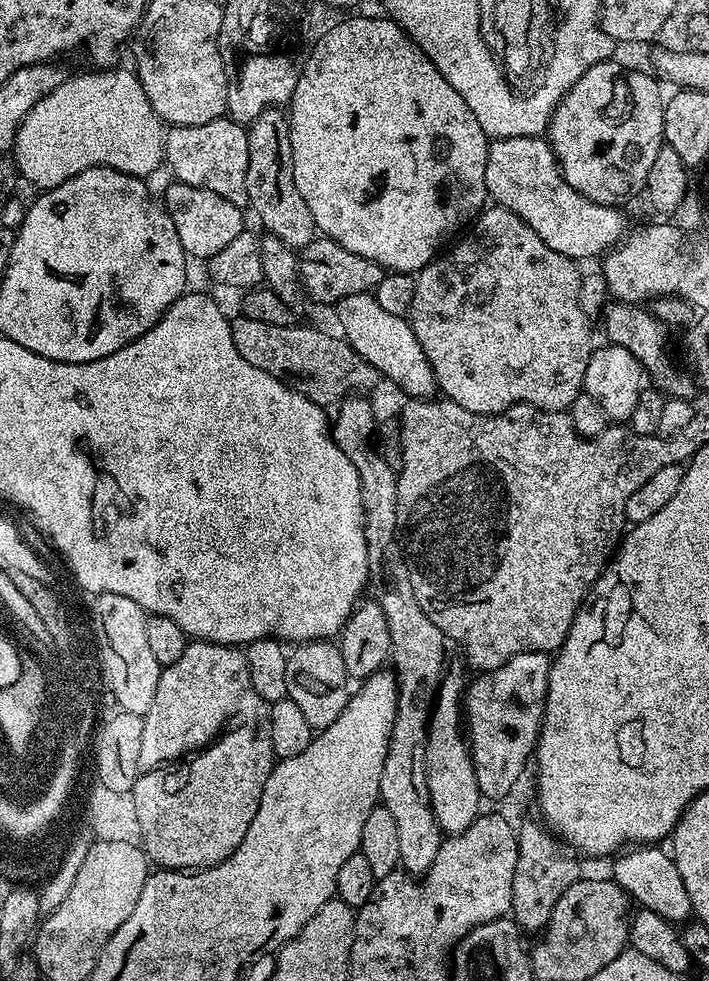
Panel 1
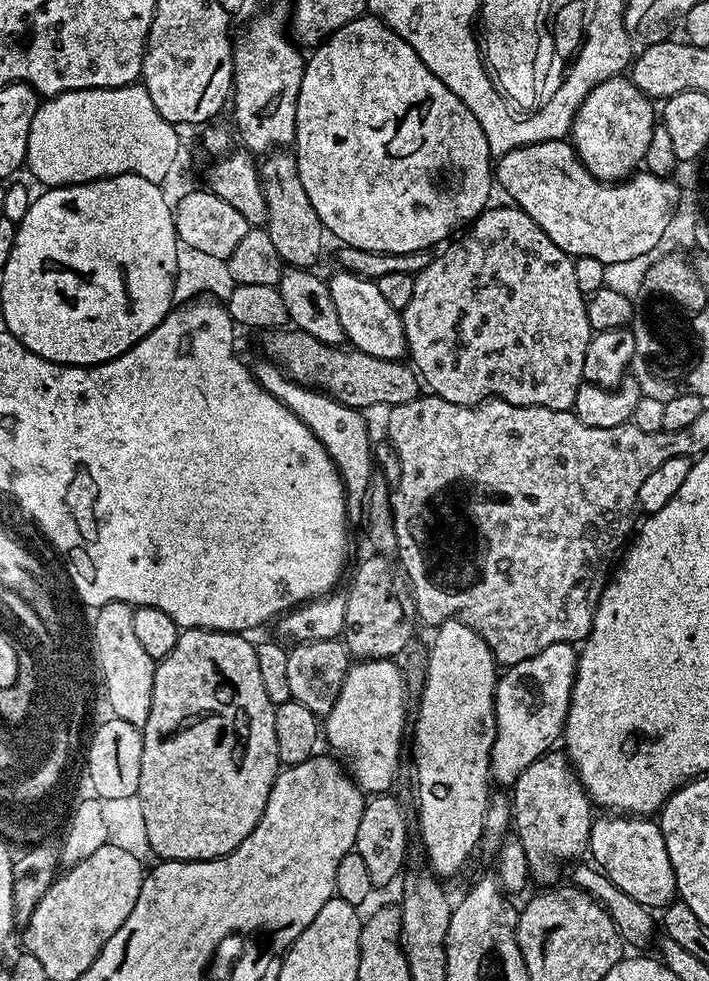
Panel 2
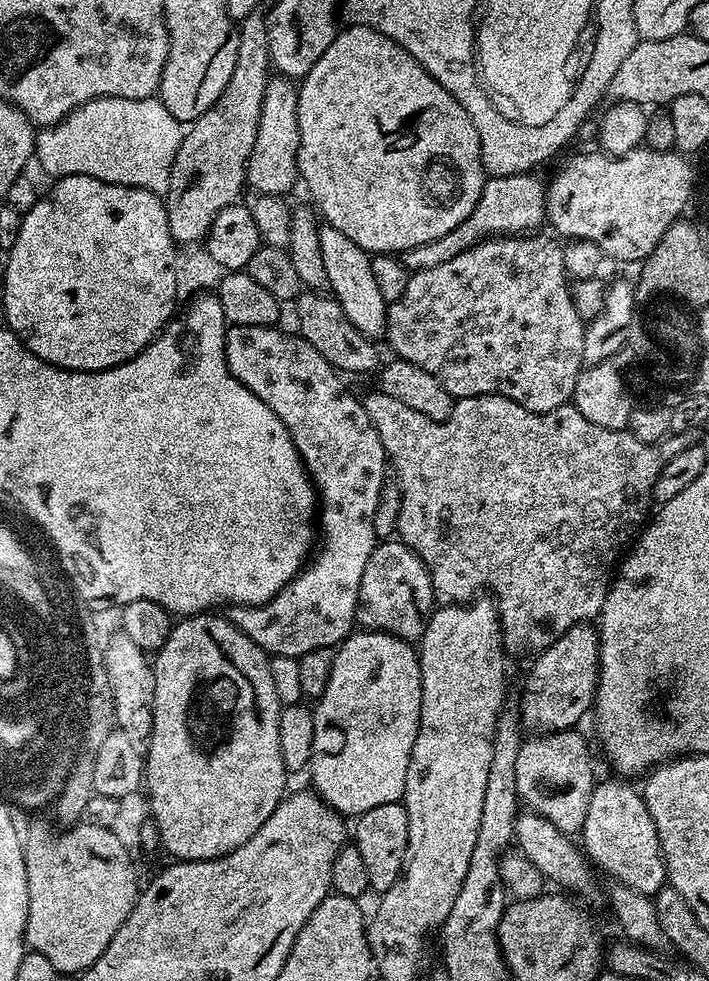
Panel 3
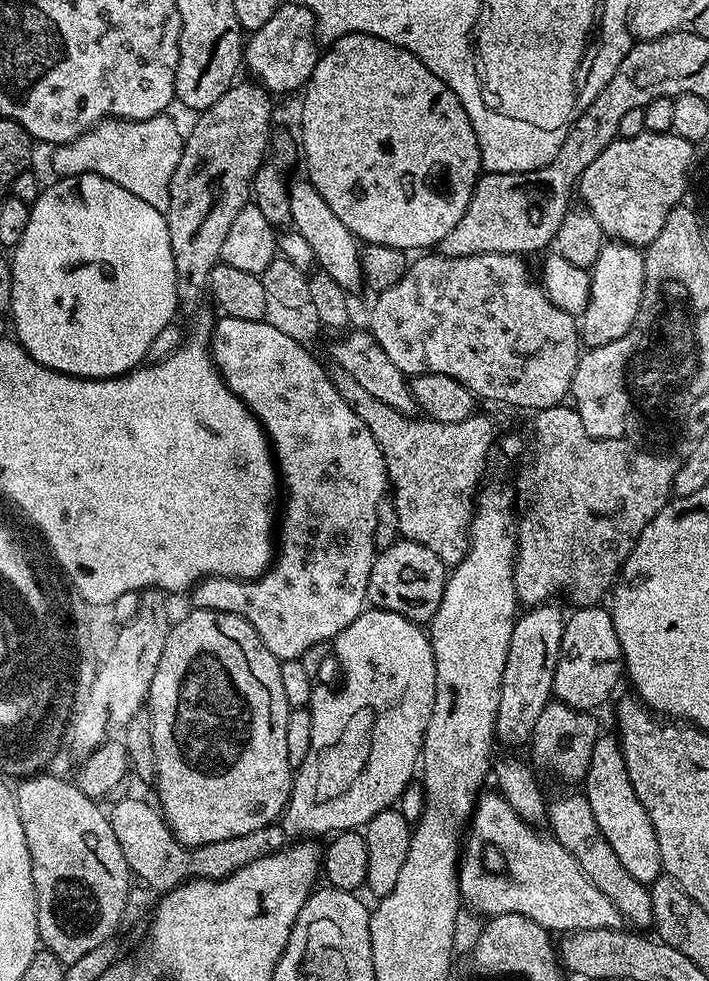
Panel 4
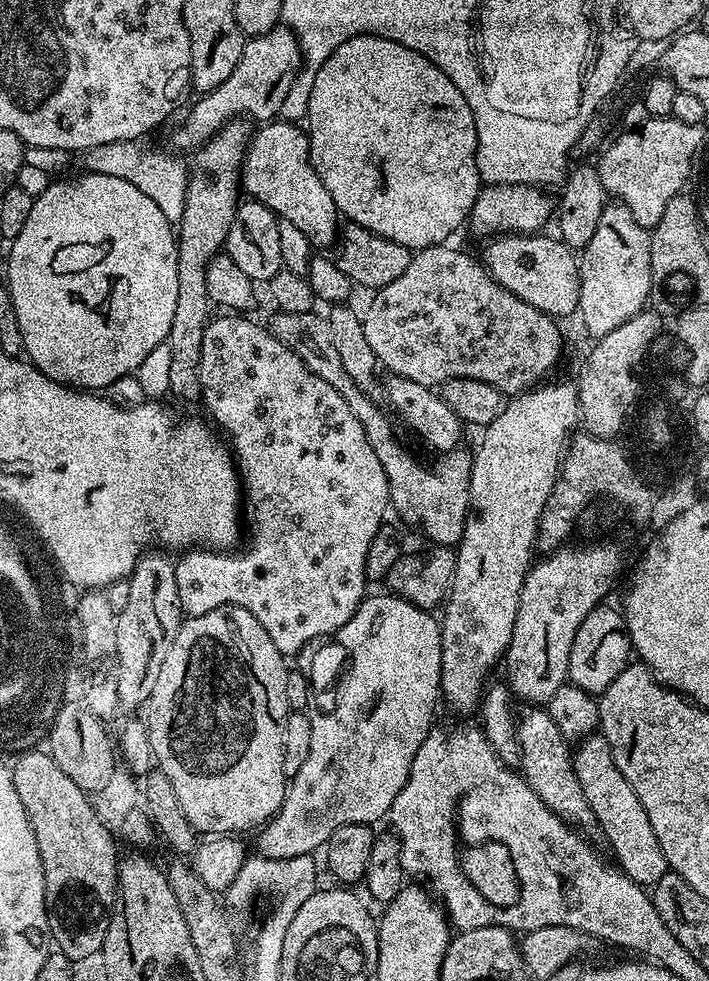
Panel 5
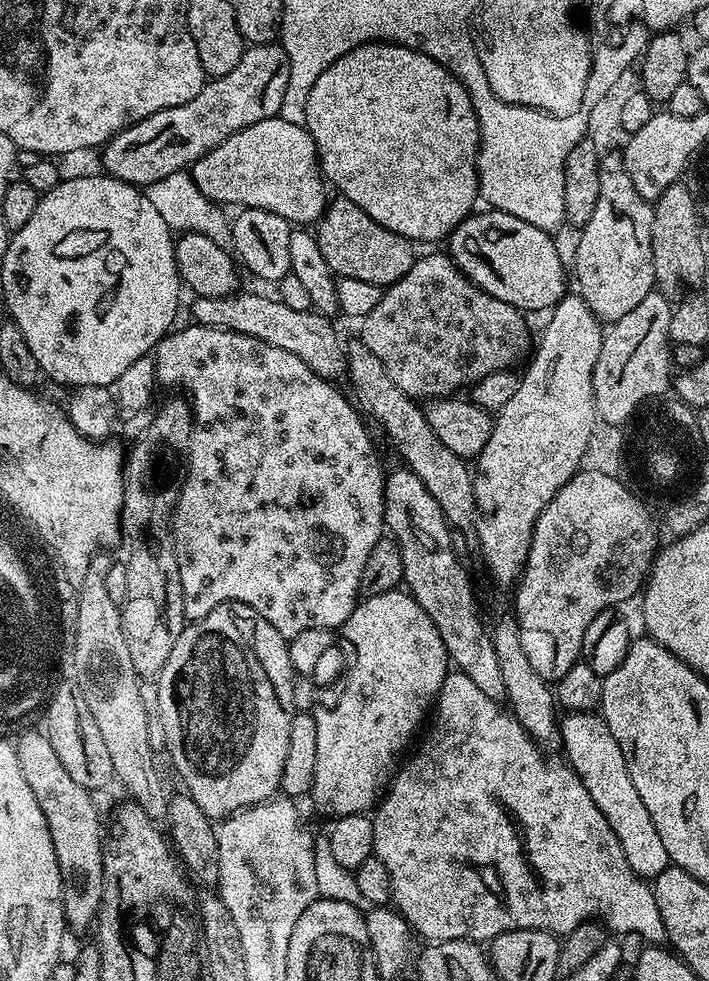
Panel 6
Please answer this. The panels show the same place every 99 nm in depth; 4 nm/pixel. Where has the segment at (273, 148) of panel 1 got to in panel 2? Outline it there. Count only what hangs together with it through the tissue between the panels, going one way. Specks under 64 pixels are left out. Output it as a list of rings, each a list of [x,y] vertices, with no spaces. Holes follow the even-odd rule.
[[[288,150],[267,153],[259,165],[262,194],[266,194],[268,223],[266,225],[280,259],[289,268],[315,269],[323,254],[326,229],[318,218],[318,210],[310,206],[306,198],[306,189],[302,187],[302,178],[298,178],[298,166],[295,155]]]

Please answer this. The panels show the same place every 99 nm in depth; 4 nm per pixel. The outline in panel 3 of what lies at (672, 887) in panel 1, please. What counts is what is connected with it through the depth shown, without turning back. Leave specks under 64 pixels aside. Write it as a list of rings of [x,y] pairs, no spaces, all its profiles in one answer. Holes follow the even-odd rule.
[[[624,778],[612,779],[616,780],[601,779],[592,792],[592,797],[590,798],[590,810],[586,810],[586,822],[584,823],[584,827],[582,829],[582,837],[584,836],[584,840],[582,839],[583,851],[586,853],[588,859],[592,861],[593,865],[595,865],[595,867],[599,869],[603,875],[605,872],[606,875],[613,876],[611,879],[615,881],[615,883],[625,884],[626,886],[630,886],[630,890],[638,890],[642,894],[655,897],[656,893],[659,892],[661,888],[665,887],[668,879],[668,870],[664,867],[664,855],[660,849],[660,839],[658,838],[658,830],[654,826],[654,818],[650,818],[650,810],[646,806],[643,795],[641,795],[638,791],[637,785],[635,788],[634,785],[627,784],[627,782],[624,781],[627,779]]]

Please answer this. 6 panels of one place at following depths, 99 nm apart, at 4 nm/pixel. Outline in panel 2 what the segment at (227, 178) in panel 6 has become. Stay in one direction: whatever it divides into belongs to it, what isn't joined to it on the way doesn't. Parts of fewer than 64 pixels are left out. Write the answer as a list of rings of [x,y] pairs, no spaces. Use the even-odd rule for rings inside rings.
[[[336,270],[333,276],[327,277],[327,281],[347,343],[355,351],[365,352],[374,358],[404,360],[408,350],[404,317],[398,309],[390,306],[390,302],[386,302],[375,280],[367,280],[347,270]]]

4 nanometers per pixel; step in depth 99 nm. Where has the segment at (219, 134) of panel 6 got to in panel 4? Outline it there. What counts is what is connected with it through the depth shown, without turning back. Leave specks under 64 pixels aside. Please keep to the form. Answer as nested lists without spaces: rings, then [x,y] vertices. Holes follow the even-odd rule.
[[[299,2],[281,3],[276,12],[257,32],[247,37],[242,64],[253,72],[255,79],[268,89],[269,93],[296,92],[307,85],[314,66],[320,60],[322,48],[318,43],[316,19],[311,10]]]

